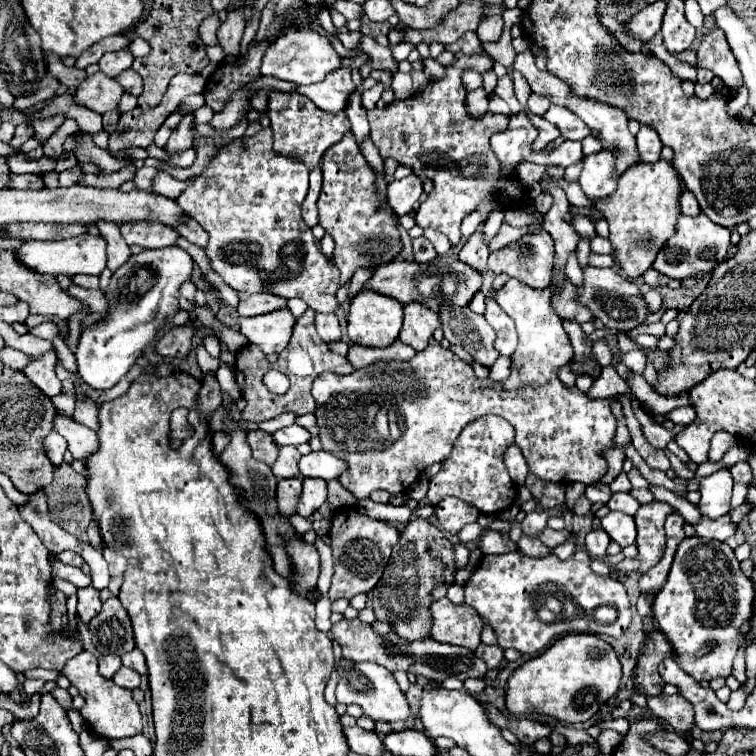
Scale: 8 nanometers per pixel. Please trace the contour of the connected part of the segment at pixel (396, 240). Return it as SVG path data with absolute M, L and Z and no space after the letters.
M346 132L340 144L328 148L322 174L324 184L318 198L320 226L336 242L334 264L340 270L340 284L346 284L358 268L376 268L392 262L402 252L400 232L396 228L396 214L376 194L376 170L360 154L352 132Z

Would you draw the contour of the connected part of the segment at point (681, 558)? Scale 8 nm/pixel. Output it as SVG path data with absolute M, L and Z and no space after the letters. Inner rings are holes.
M692 536L682 540L676 552L668 580L656 598L654 616L664 634L672 640L676 652L674 660L680 668L698 682L710 682L718 676L730 676L732 660L740 648L740 626L752 618L752 600L752 580L742 574L734 550L726 542ZM710 638L716 640L718 646L708 656L702 656L702 660L696 658L700 646L710 642Z

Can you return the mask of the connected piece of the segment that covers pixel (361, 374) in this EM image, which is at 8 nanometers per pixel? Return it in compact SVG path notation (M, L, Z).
M510 278L508 284L500 288L500 292L496 292L496 302L516 322L518 332L518 348L512 354L512 374L506 382L476 378L470 364L460 360L454 352L442 348L440 342L436 342L434 338L430 340L424 352L418 352L408 362L376 362L348 376L324 372L314 380L314 416L320 428L318 436L322 440L322 448L348 464L346 472L338 476L338 482L356 498L368 498L374 490L404 494L410 482L418 480L430 464L448 458L452 444L456 442L466 424L486 414L506 418L514 426L514 444L518 444L528 462L528 468L536 476L562 484L582 482L586 486L602 480L602 476L606 474L606 460L602 458L602 452L614 446L612 438L616 432L616 418L610 412L608 398L590 400L578 388L568 390L558 380L560 366L570 362L574 352L560 318L550 308L550 292L534 290L524 282Z

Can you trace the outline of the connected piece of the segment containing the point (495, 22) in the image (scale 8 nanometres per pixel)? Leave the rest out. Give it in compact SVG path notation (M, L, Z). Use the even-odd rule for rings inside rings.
M496 14L496 16L486 16L482 22L480 22L480 26L478 26L478 30L476 30L476 34L478 34L478 38L482 40L482 42L496 42L498 38L500 38L500 34L502 34L502 16L500 14Z

